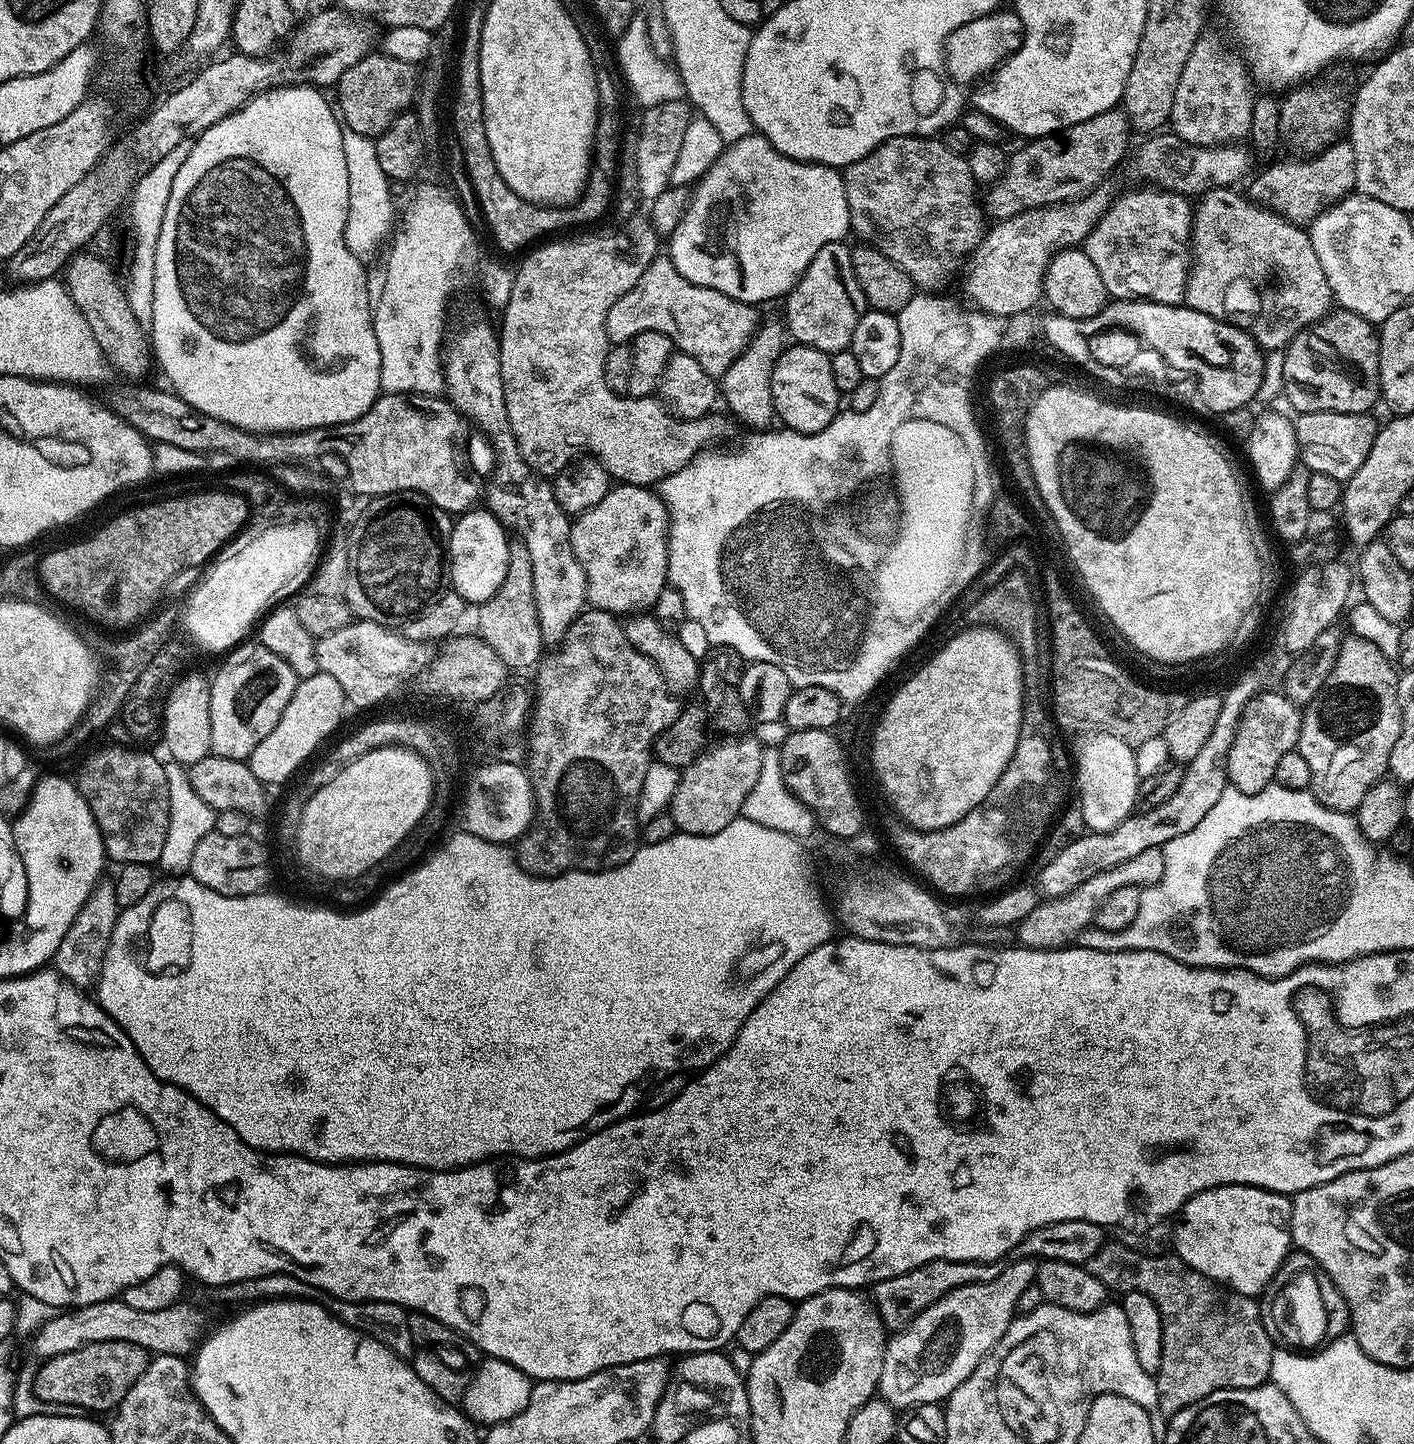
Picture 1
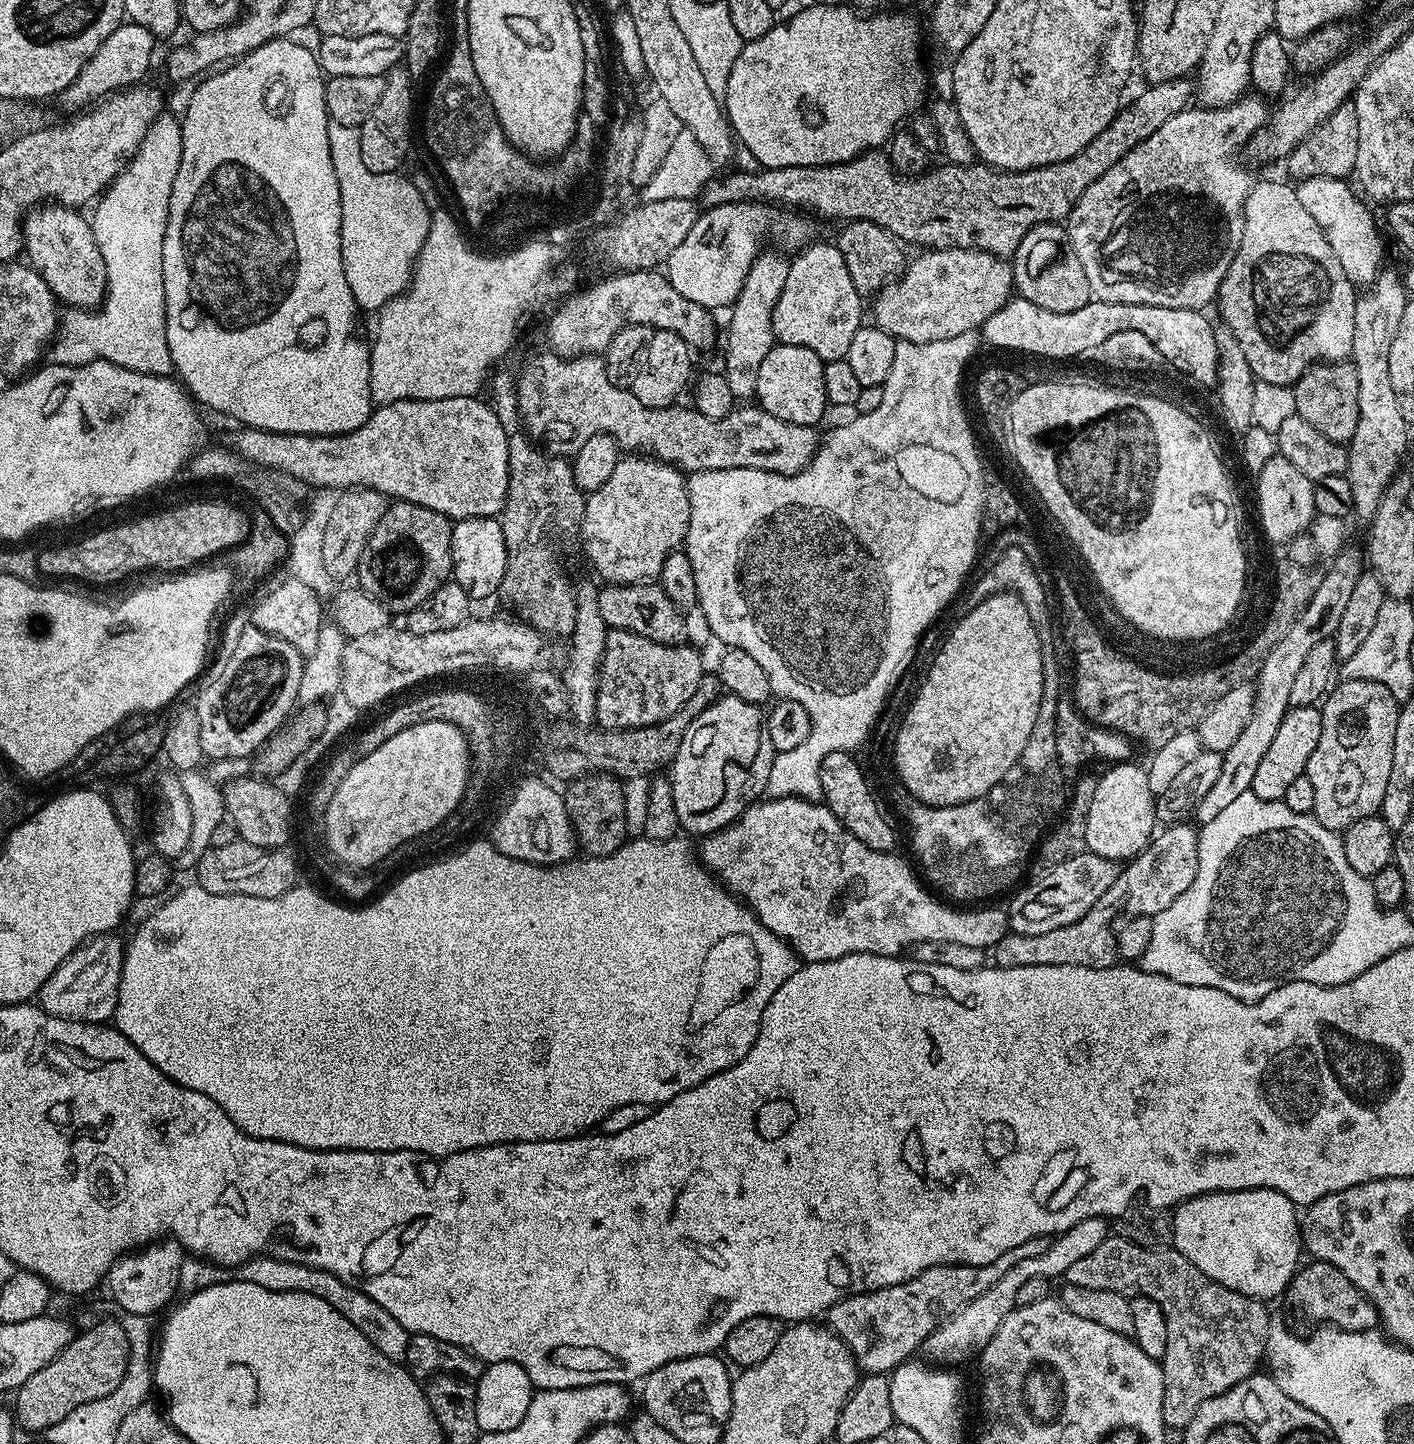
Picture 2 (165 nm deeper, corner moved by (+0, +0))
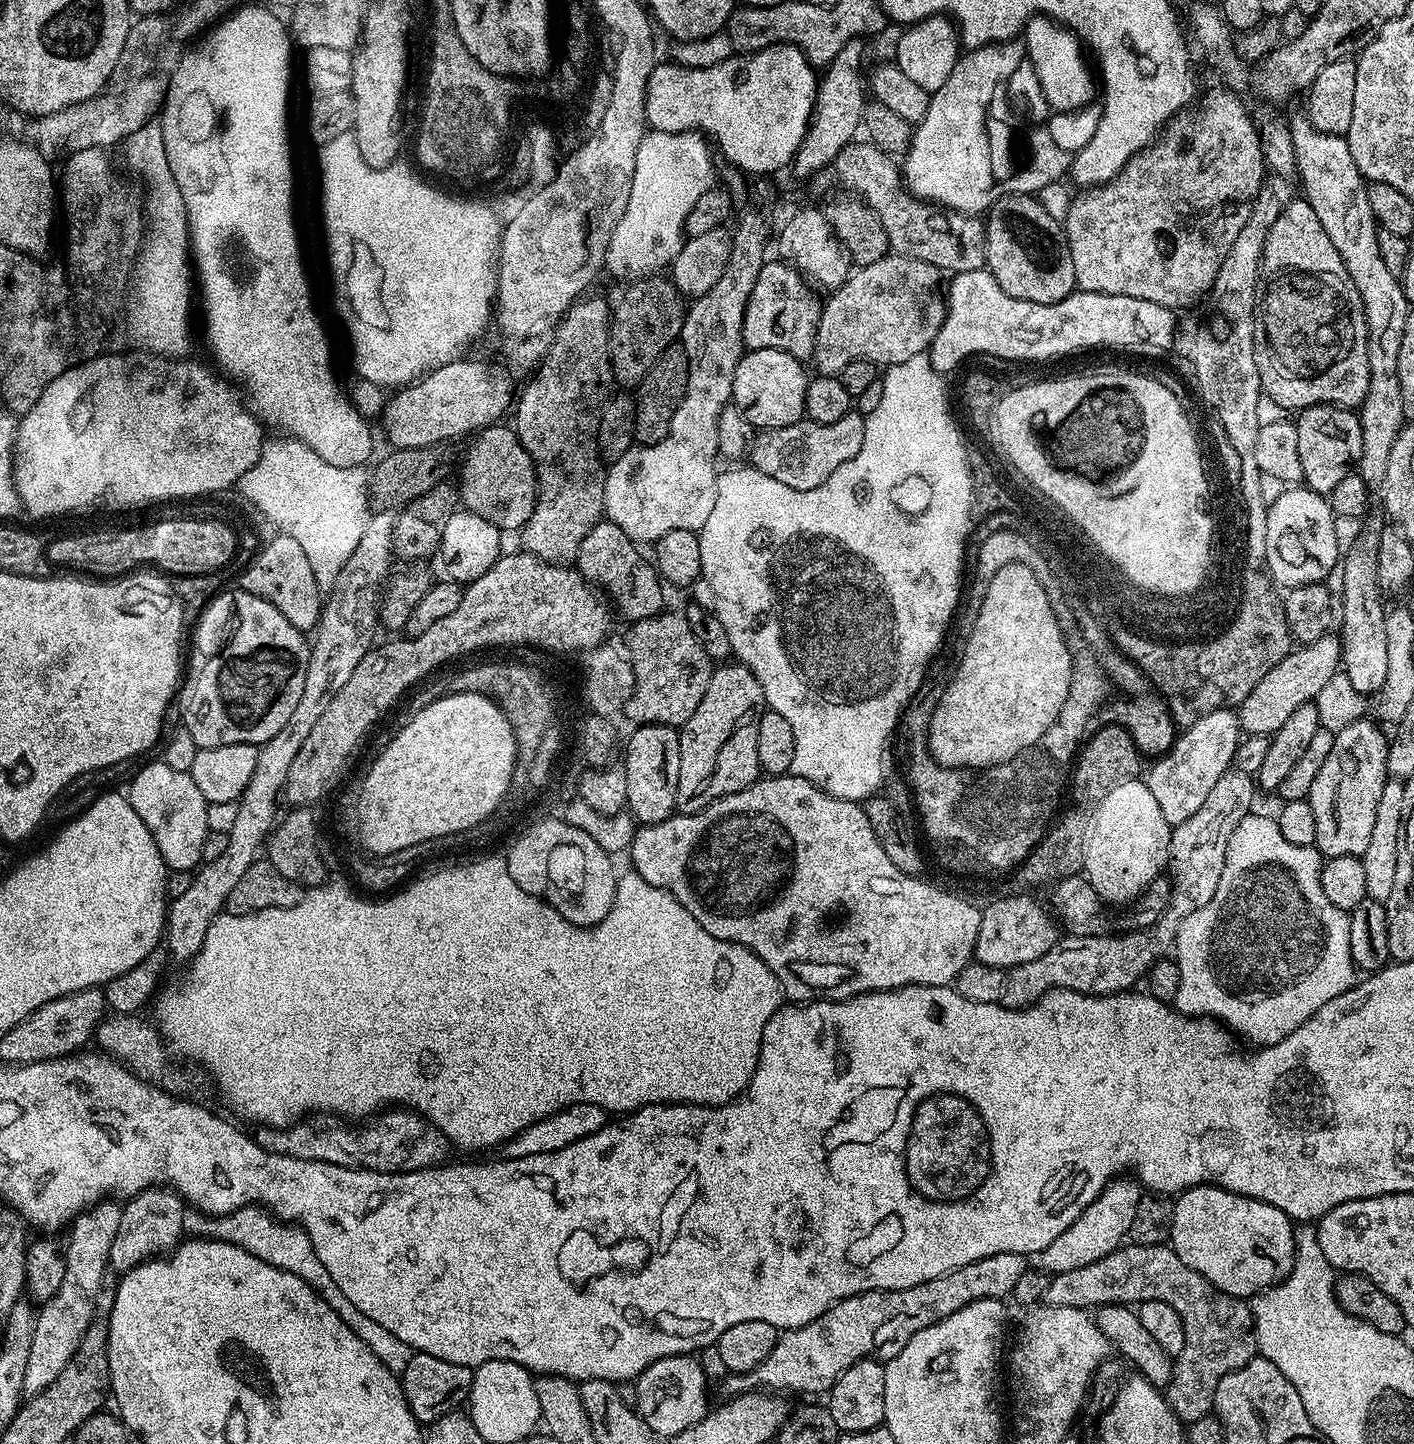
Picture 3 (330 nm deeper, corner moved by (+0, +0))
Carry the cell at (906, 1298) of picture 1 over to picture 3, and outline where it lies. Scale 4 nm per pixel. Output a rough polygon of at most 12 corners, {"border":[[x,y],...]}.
{"border":[[1023,1252],[840,1300],[781,1331],[727,1395],[827,1393],[970,1302],[1011,1297]]}

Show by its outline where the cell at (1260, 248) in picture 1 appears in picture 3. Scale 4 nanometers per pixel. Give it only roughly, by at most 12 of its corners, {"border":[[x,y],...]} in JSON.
{"border":[[1303,198],[1264,239],[1252,337],[1278,407],[1356,410],[1362,298]]}

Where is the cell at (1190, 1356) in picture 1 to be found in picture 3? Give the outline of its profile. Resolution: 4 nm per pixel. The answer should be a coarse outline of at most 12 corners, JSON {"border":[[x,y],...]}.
{"border":[[1128,1242],[1055,1273],[1043,1303],[1166,1302],[1186,1342],[1166,1399],[1185,1425],[1257,1355],[1247,1299],[1171,1246]]}

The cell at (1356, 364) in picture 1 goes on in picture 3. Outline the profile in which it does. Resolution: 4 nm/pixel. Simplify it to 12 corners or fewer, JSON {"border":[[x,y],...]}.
{"border":[[1351,408],[1299,409],[1303,483],[1327,494],[1360,463]]}

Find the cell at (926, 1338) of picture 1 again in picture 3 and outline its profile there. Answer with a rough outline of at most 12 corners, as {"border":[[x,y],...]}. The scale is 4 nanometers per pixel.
{"border":[[1131,1177],[1035,1253],[1049,1274],[1078,1270],[1125,1241],[1141,1195]]}

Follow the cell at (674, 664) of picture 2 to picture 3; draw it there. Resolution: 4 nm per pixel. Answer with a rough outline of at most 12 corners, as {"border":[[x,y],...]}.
{"border":[[683,615],[631,625],[641,724],[682,726],[714,661]]}

